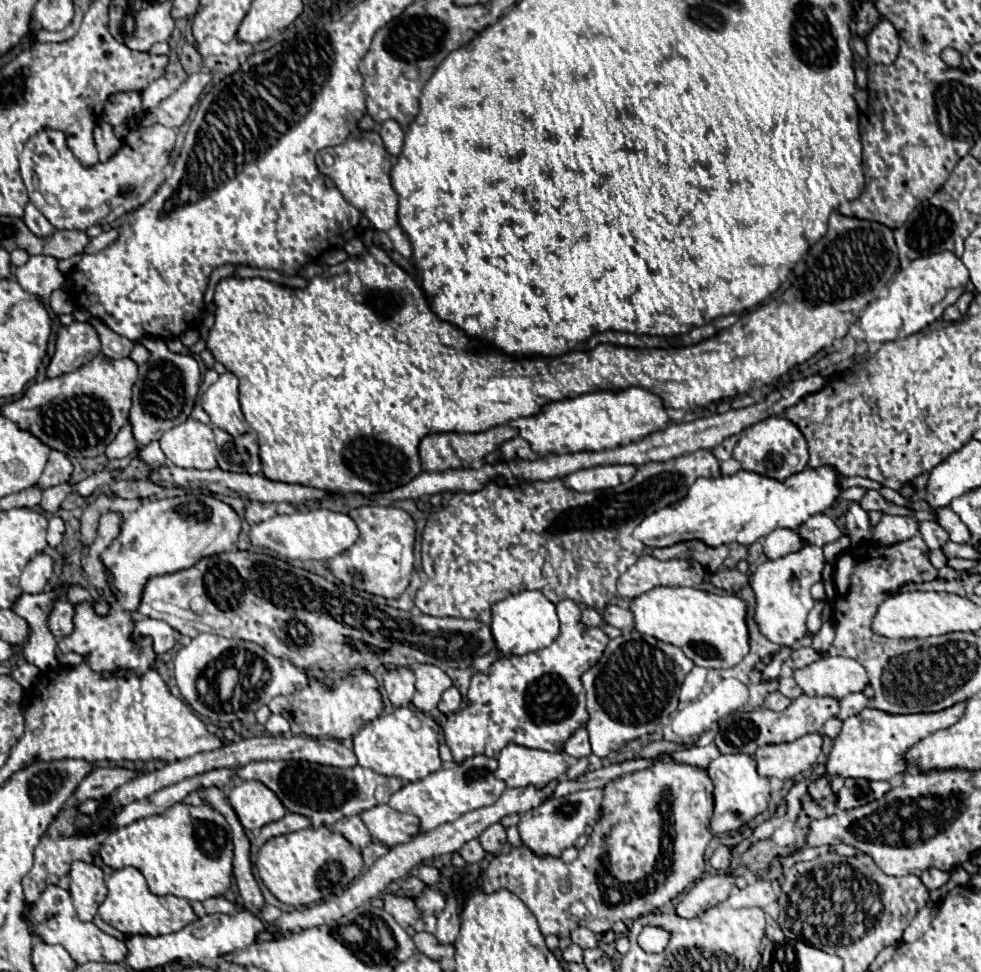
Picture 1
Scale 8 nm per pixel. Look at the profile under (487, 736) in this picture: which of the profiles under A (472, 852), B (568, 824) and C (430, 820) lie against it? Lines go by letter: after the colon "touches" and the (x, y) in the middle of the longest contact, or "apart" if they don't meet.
A: apart
B: apart
C: touches (474, 756)

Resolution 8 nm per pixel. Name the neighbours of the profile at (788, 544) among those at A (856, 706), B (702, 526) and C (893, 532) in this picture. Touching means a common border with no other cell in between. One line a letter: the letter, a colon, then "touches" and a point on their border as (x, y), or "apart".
A: apart
B: touches (779, 528)
C: apart

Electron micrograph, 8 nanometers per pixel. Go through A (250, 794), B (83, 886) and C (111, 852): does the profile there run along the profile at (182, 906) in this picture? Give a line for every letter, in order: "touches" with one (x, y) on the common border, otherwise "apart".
A: apart
B: touches (104, 900)
C: touches (147, 885)

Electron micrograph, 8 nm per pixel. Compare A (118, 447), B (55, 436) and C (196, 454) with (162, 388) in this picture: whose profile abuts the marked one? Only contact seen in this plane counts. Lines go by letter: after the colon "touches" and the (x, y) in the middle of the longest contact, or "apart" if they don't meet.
A: touches (133, 435)
B: touches (132, 393)
C: touches (173, 426)

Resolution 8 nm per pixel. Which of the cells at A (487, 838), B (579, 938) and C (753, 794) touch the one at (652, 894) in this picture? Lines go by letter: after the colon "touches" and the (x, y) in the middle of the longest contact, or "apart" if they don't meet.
A: touches (497, 853)
B: touches (586, 927)
C: touches (712, 801)

